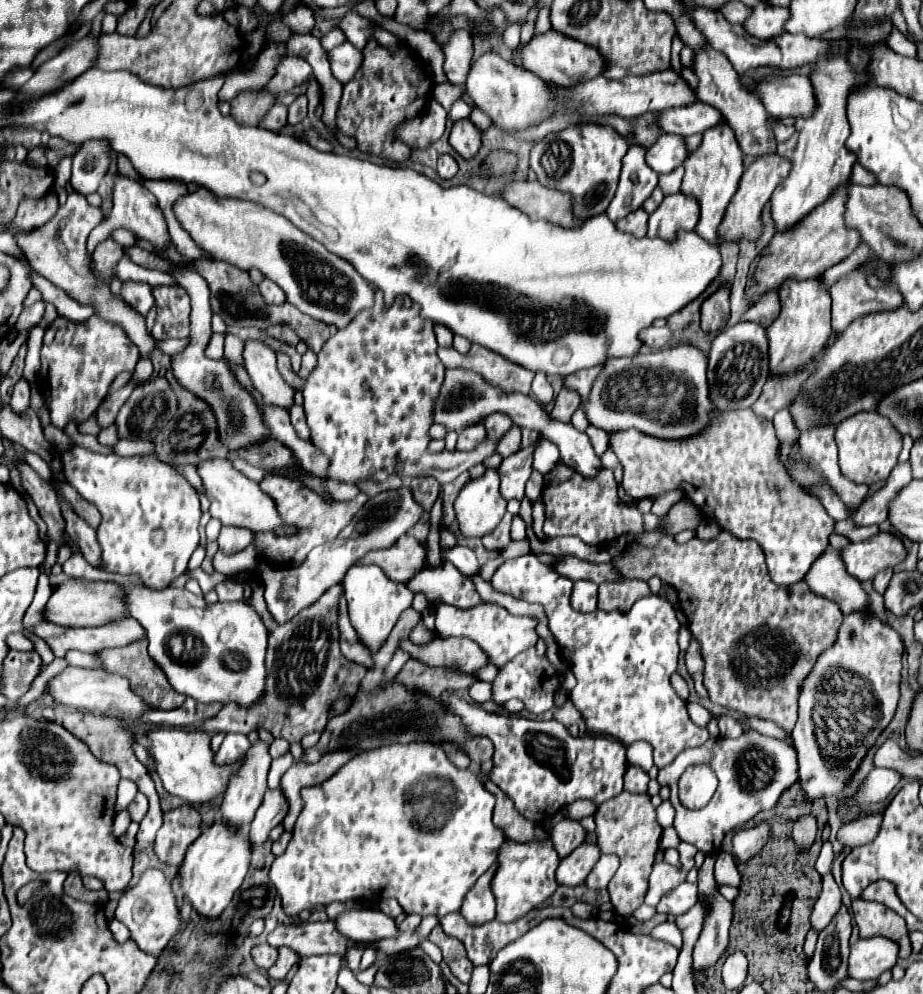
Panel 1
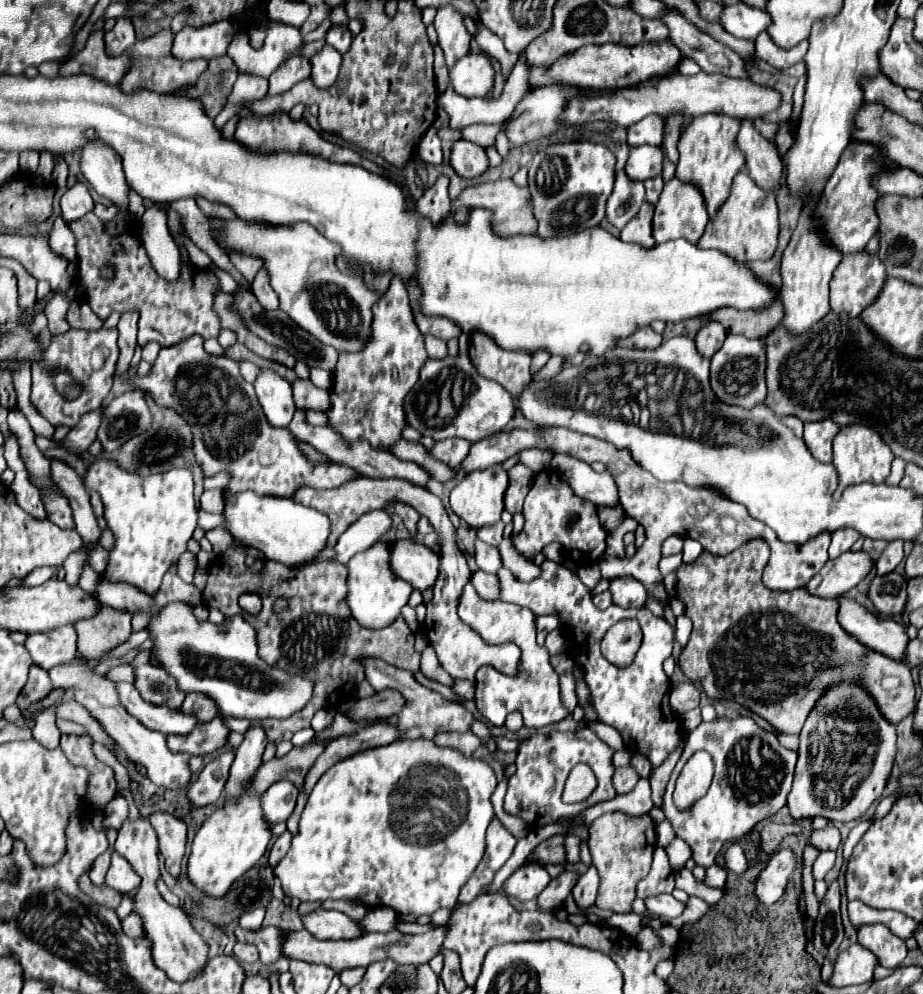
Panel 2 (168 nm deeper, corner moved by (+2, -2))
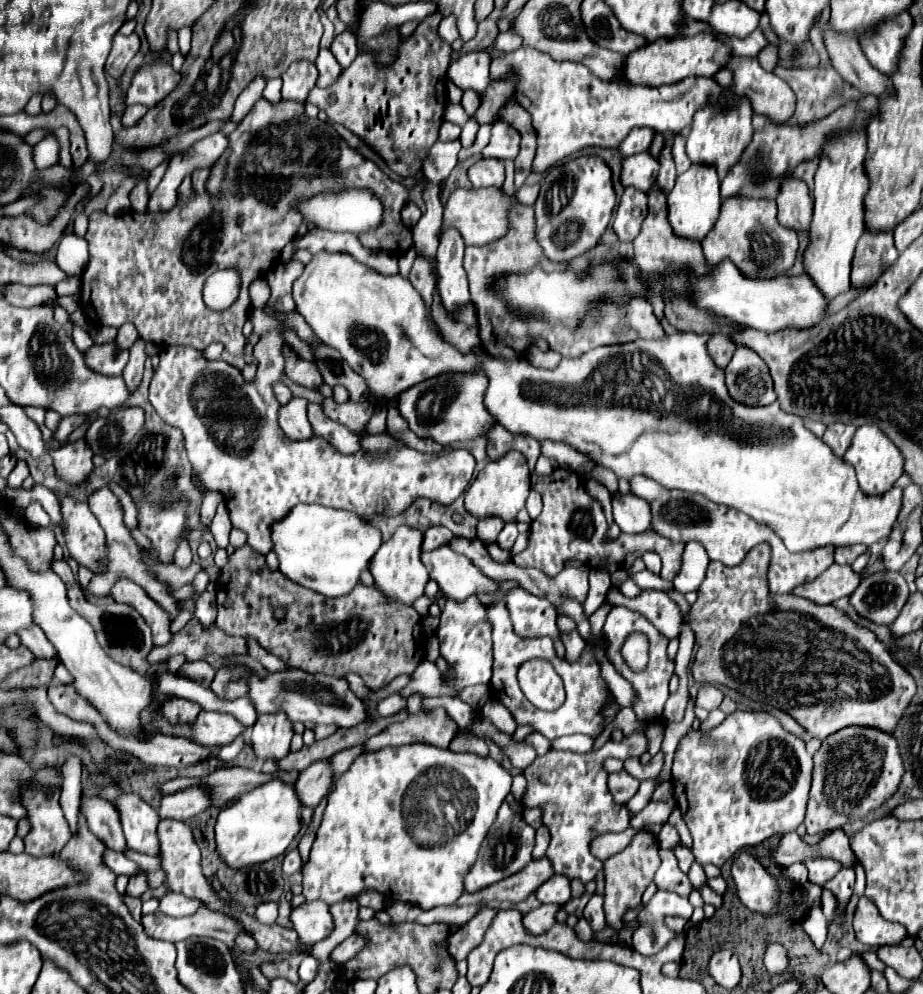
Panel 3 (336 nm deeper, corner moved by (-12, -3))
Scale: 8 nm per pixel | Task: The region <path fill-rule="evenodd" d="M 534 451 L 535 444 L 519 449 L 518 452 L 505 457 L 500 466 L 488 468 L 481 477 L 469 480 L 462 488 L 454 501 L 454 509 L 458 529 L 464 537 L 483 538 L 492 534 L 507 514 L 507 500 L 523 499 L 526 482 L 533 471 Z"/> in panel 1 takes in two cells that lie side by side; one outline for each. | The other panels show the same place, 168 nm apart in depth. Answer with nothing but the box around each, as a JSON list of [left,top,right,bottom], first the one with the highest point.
[[497,444,535,499],[454,468,507,538]]

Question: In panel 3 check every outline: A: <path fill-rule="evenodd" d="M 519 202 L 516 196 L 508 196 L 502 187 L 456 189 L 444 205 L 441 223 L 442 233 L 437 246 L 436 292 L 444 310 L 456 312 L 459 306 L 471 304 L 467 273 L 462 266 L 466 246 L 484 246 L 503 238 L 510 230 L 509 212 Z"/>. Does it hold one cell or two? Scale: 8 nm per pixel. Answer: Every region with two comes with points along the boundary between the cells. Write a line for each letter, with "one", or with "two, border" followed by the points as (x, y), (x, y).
A: two, border (442, 230), (447, 227), (454, 228), (466, 245)

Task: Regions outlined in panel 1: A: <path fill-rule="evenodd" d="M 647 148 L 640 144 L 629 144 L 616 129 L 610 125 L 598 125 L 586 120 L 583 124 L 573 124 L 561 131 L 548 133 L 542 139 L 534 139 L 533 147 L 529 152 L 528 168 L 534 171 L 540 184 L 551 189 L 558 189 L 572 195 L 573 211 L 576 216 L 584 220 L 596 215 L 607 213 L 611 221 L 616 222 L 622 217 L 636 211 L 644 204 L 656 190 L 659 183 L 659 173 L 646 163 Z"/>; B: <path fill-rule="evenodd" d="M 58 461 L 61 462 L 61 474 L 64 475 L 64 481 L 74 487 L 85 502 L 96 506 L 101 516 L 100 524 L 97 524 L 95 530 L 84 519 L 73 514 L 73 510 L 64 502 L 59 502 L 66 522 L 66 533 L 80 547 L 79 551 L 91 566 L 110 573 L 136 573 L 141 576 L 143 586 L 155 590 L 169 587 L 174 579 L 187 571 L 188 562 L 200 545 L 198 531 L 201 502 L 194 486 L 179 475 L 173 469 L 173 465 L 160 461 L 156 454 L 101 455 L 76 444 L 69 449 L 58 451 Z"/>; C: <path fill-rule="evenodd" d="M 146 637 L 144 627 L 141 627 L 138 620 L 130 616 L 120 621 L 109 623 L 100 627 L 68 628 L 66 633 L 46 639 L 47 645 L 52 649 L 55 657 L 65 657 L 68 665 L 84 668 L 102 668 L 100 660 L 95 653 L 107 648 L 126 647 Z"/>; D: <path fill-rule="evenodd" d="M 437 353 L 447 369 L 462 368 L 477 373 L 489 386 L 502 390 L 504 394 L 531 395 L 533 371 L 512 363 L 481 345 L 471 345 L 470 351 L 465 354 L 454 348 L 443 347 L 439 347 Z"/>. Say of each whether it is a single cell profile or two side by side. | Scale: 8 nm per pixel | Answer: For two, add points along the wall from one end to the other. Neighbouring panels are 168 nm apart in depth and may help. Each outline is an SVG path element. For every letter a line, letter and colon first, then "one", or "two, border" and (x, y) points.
A: two, border (629, 144), (621, 159), (617, 186), (605, 212)
B: two, border (95, 530), (96, 542), (100, 548), (97, 567)
C: two, border (94, 654), (70, 649), (64, 654), (65, 656)
D: one

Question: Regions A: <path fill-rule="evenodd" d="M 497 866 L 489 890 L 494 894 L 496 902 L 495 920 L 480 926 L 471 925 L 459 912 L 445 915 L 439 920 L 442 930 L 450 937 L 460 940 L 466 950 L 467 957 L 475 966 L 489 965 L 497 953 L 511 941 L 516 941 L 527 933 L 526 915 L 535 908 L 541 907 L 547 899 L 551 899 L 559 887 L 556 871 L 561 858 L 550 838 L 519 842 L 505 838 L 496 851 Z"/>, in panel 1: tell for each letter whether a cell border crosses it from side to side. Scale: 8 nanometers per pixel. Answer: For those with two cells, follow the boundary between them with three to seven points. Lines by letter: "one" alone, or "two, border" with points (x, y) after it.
A: two, border (525, 916), (507, 923), (495, 920)

